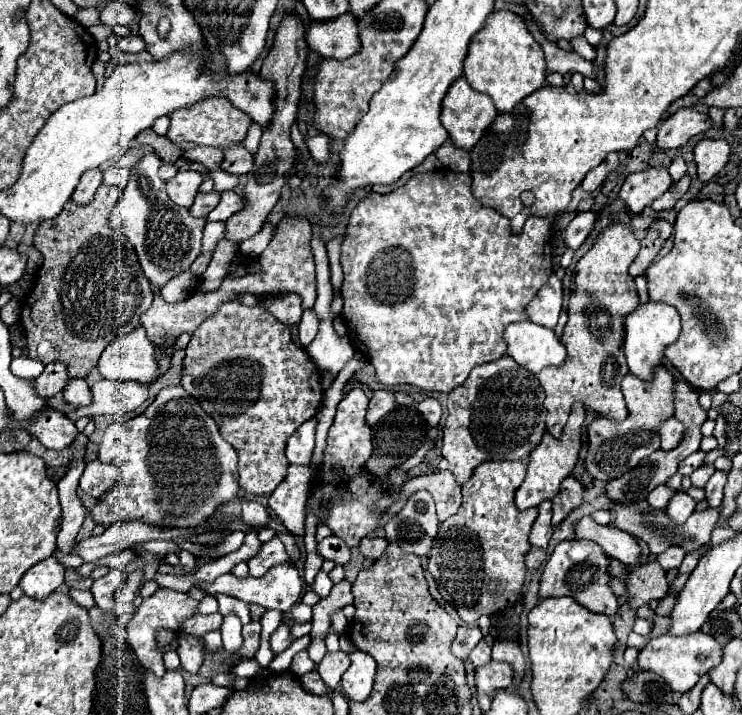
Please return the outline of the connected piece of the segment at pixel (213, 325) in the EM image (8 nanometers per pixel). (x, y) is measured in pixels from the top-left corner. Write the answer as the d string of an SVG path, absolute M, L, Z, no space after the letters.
M240 301L220 305L220 309L196 329L186 347L182 387L200 401L208 415L214 417L222 437L236 449L240 489L252 495L270 495L284 481L290 465L284 455L286 441L306 419L318 413L324 399L320 369L306 349L292 341L290 329L266 309L246 307Z

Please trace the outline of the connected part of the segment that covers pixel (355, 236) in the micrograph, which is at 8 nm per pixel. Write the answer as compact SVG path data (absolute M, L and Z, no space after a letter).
M434 171L434 173L420 173L414 175L404 187L398 187L396 191L388 195L370 193L364 201L358 203L358 207L352 211L346 237L342 241L342 253L340 263L344 271L344 285L342 285L342 299L344 307L340 317L344 319L348 327L348 337L358 353L368 357L368 361L374 365L378 381L386 387L392 385L414 385L424 391L440 391L450 393L452 389L460 387L468 373L482 363L494 361L504 355L506 341L504 341L504 329L510 323L528 319L526 305L532 301L532 297L538 293L538 289L548 281L552 275L552 247L550 247L550 231L552 221L550 219L536 219L530 217L522 229L520 235L514 235L510 231L508 217L500 215L498 211L490 207L482 207L476 197L470 191L470 175L466 173L452 173L452 171Z

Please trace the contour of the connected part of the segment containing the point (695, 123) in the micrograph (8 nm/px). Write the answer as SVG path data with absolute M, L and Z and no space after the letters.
M686 107L686 109L676 111L674 115L668 115L662 121L662 125L658 129L656 145L662 151L678 149L694 135L710 131L710 129L712 129L712 121L704 113L696 111L694 107Z

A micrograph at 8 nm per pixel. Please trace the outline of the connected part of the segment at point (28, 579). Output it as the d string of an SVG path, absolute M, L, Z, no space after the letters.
M48 557L30 567L28 573L24 573L24 577L20 579L20 587L28 597L48 597L52 591L64 585L64 571L66 567L56 557Z

